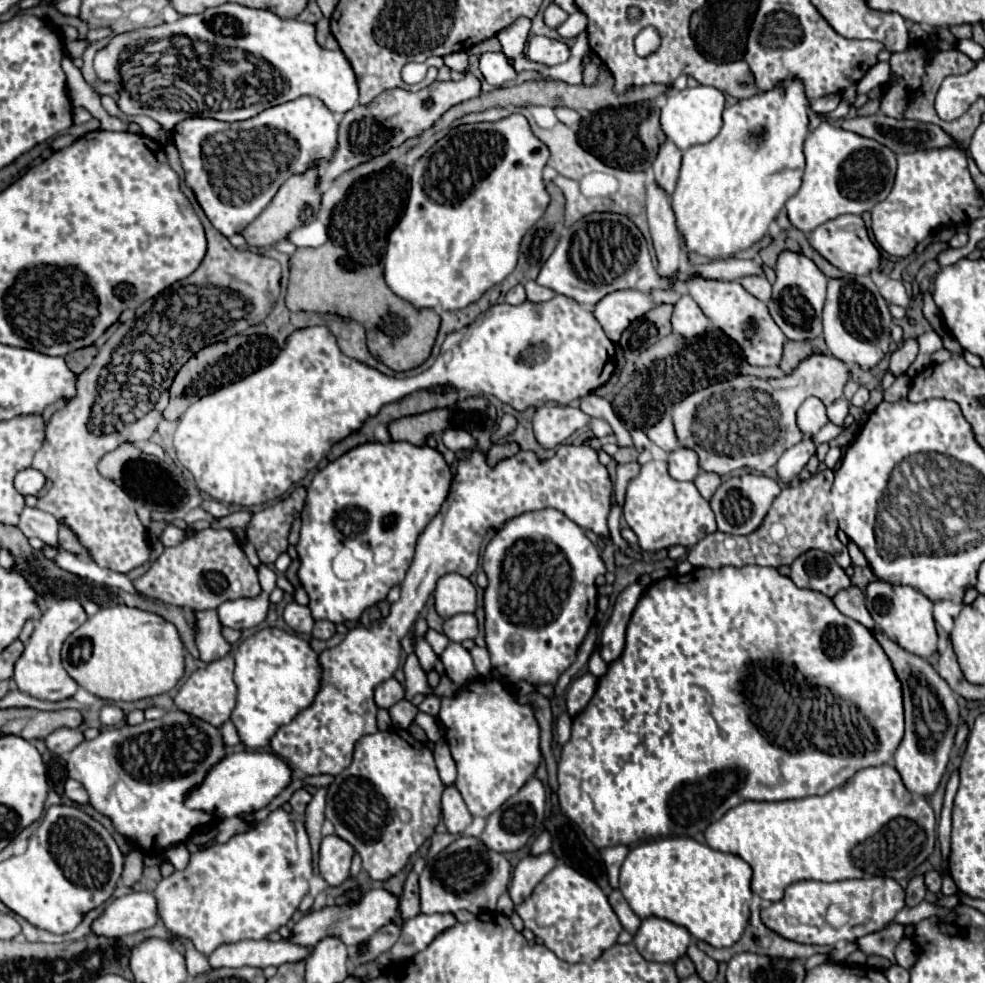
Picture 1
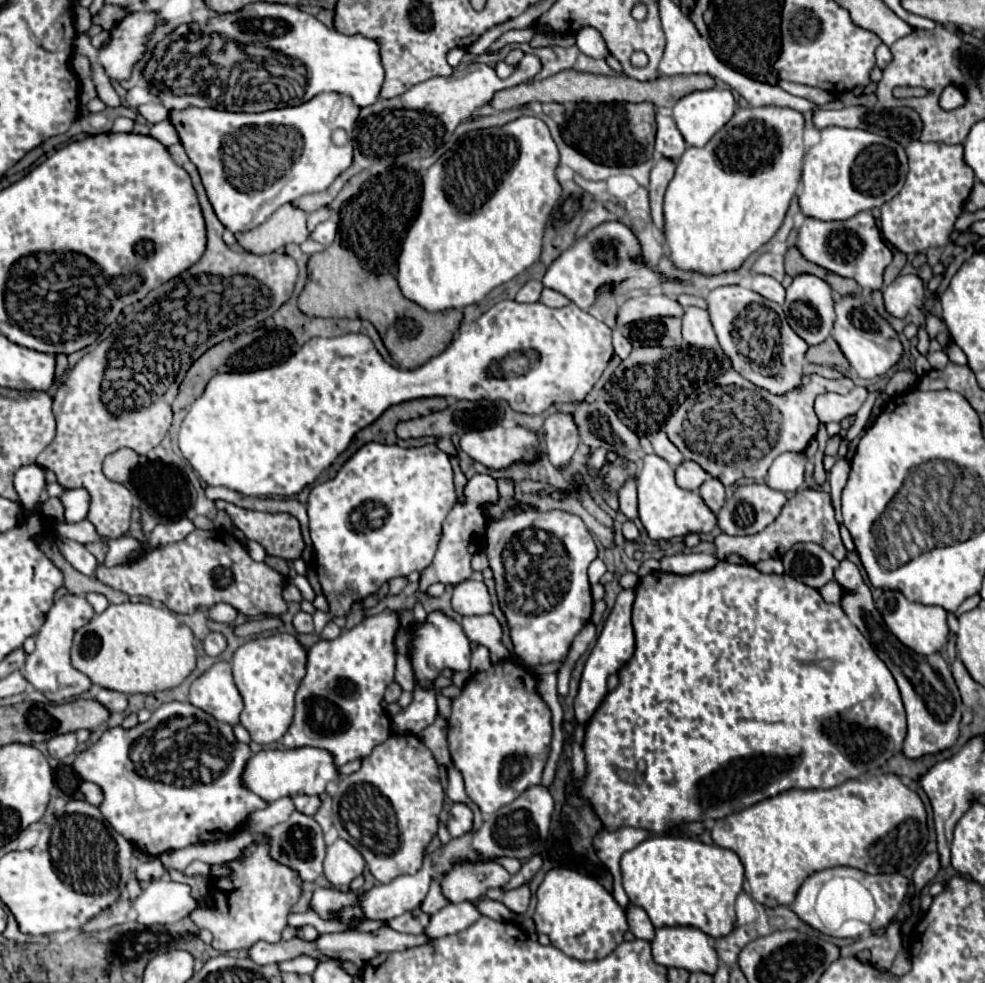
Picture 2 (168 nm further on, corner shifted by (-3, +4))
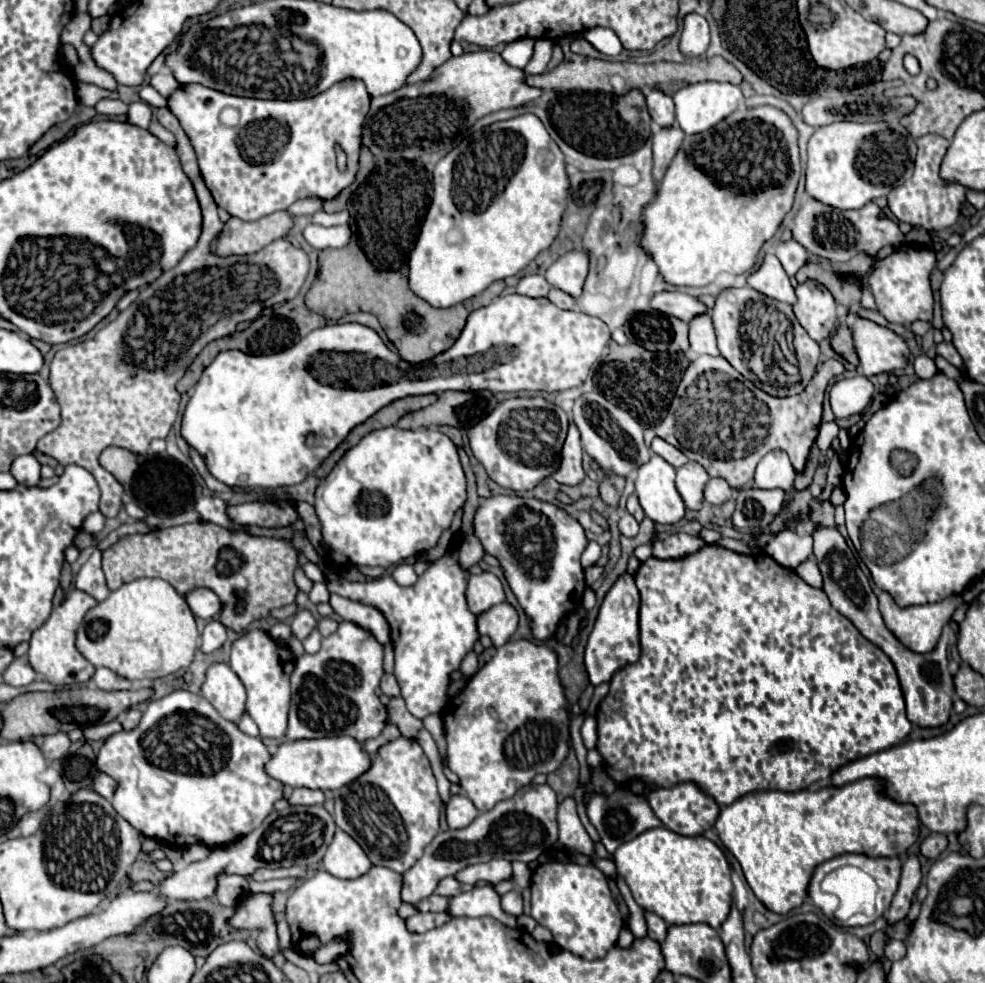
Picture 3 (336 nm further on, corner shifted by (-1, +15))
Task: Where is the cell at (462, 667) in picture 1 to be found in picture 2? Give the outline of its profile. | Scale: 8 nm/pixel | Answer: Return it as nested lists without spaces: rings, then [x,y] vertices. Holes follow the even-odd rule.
[[[433,611],[427,615],[423,623],[413,625],[411,629],[411,663],[413,663],[413,677],[415,677],[415,689],[413,689],[413,701],[407,709],[397,713],[393,717],[393,729],[399,735],[419,735],[425,727],[429,727],[437,717],[437,693],[435,693],[435,679],[443,669],[451,671],[467,671],[471,663],[471,645],[463,631],[463,627],[447,617],[443,611]]]

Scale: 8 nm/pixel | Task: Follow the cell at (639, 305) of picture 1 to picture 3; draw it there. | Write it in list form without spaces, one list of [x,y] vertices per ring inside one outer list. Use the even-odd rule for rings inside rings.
[[[659,292],[651,298],[651,306],[663,314],[671,314],[683,322],[689,322],[693,316],[707,312],[707,308],[693,296],[683,292]]]

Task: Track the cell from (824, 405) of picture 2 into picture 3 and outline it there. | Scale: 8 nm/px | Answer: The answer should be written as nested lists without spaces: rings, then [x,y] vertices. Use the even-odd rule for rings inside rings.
[[[857,374],[853,378],[843,378],[831,386],[829,402],[831,410],[837,418],[847,418],[851,414],[863,412],[863,408],[871,402],[873,384],[867,376]]]

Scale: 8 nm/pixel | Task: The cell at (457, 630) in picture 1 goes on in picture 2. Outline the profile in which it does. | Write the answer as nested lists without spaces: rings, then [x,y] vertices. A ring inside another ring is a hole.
[[[493,615],[463,617],[461,625],[463,625],[469,641],[489,649],[491,657],[495,657],[495,663],[505,661],[509,657],[509,649],[503,645],[503,627]]]

